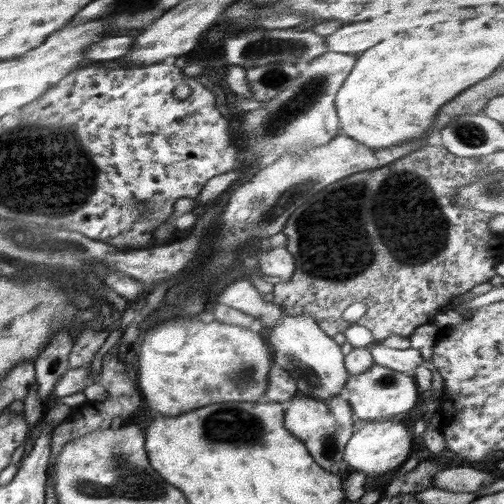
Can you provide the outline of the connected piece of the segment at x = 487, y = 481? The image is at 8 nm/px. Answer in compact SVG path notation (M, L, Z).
M449 466L433 476L434 487L450 492L478 492L494 483L496 478L474 468L454 468Z

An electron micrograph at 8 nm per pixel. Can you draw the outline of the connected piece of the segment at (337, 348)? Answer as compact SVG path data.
M312 314L284 315L273 328L264 334L270 346L272 365L286 369L296 381L297 394L305 394L316 400L329 400L339 395L349 379L341 346L328 336L313 319Z

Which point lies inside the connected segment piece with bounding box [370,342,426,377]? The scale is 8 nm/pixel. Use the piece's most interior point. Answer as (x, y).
(405, 361)

